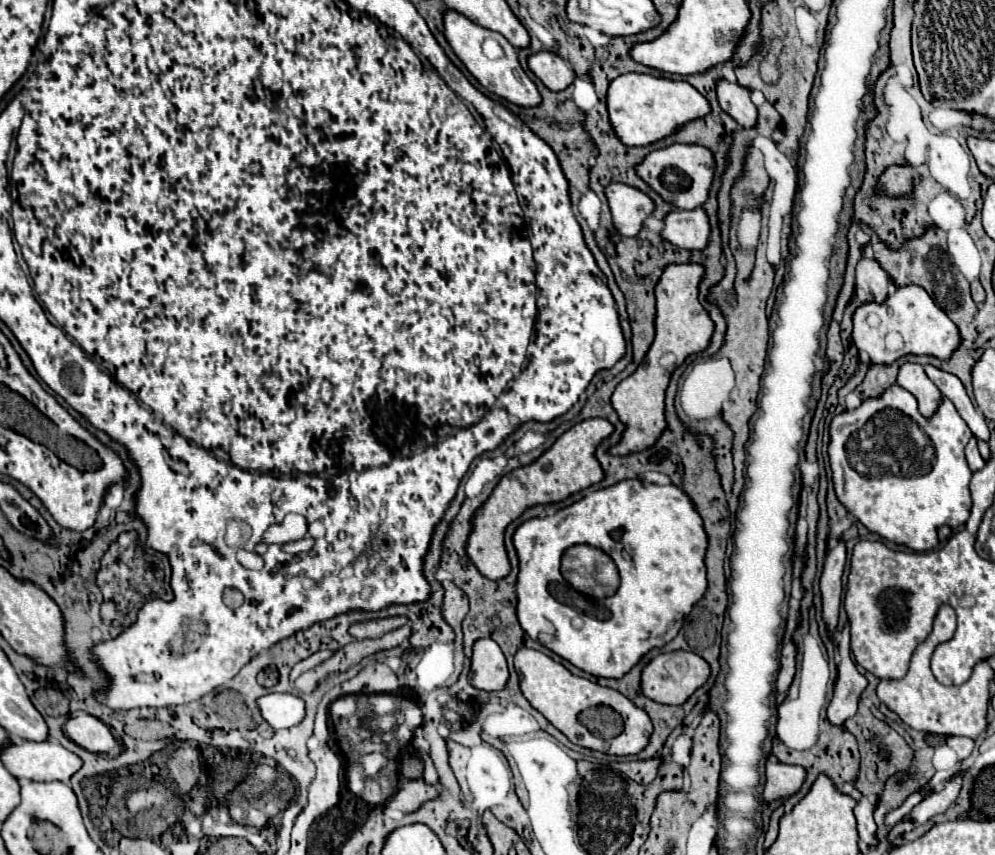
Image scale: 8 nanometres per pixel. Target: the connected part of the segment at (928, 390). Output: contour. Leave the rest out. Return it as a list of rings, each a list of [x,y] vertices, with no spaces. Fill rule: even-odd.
[[[903,364],[899,370],[897,384],[917,398],[919,412],[925,418],[931,418],[931,414],[935,414],[935,410],[939,408],[939,402],[941,402],[941,394],[939,394],[939,388],[927,378],[923,366]]]

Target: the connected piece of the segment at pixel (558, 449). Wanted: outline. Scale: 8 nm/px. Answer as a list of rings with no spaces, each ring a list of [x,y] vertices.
[[[605,418],[583,420],[575,424],[571,430],[567,430],[561,438],[557,438],[557,442],[539,460],[535,460],[529,466],[517,468],[501,478],[489,500],[473,516],[473,530],[467,540],[467,554],[483,576],[491,580],[501,580],[511,572],[503,536],[505,528],[515,518],[519,518],[527,508],[535,504],[561,502],[563,496],[571,496],[603,480],[605,474],[603,468],[599,466],[599,460],[595,458],[595,450],[601,440],[613,434],[613,430],[615,430],[613,424]]]

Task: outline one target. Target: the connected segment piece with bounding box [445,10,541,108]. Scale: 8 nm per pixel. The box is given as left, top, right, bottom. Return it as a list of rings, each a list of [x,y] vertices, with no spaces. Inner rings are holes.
[[[447,10],[445,12],[445,38],[449,42],[449,46],[453,48],[453,52],[457,54],[457,58],[465,64],[465,68],[481,82],[481,86],[485,86],[489,92],[505,98],[511,104],[517,104],[521,108],[531,108],[531,106],[539,106],[541,102],[541,94],[535,86],[535,82],[527,76],[527,72],[521,68],[519,58],[517,58],[517,50],[507,42],[507,38],[503,38],[501,34],[481,28],[477,24],[473,24],[469,18],[465,18],[463,14],[455,12],[455,10]],[[487,38],[495,38],[501,48],[503,48],[503,56],[497,60],[491,60],[483,54],[483,42]]]

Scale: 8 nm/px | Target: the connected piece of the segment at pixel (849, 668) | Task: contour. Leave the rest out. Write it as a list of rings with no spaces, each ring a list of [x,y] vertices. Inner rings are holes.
[[[846,624],[841,632],[842,638],[839,642],[839,678],[835,684],[835,692],[831,698],[831,704],[827,708],[827,716],[833,724],[841,726],[847,718],[855,716],[859,698],[863,690],[867,688],[867,678],[861,674],[855,664],[851,662],[850,649],[850,627]]]

